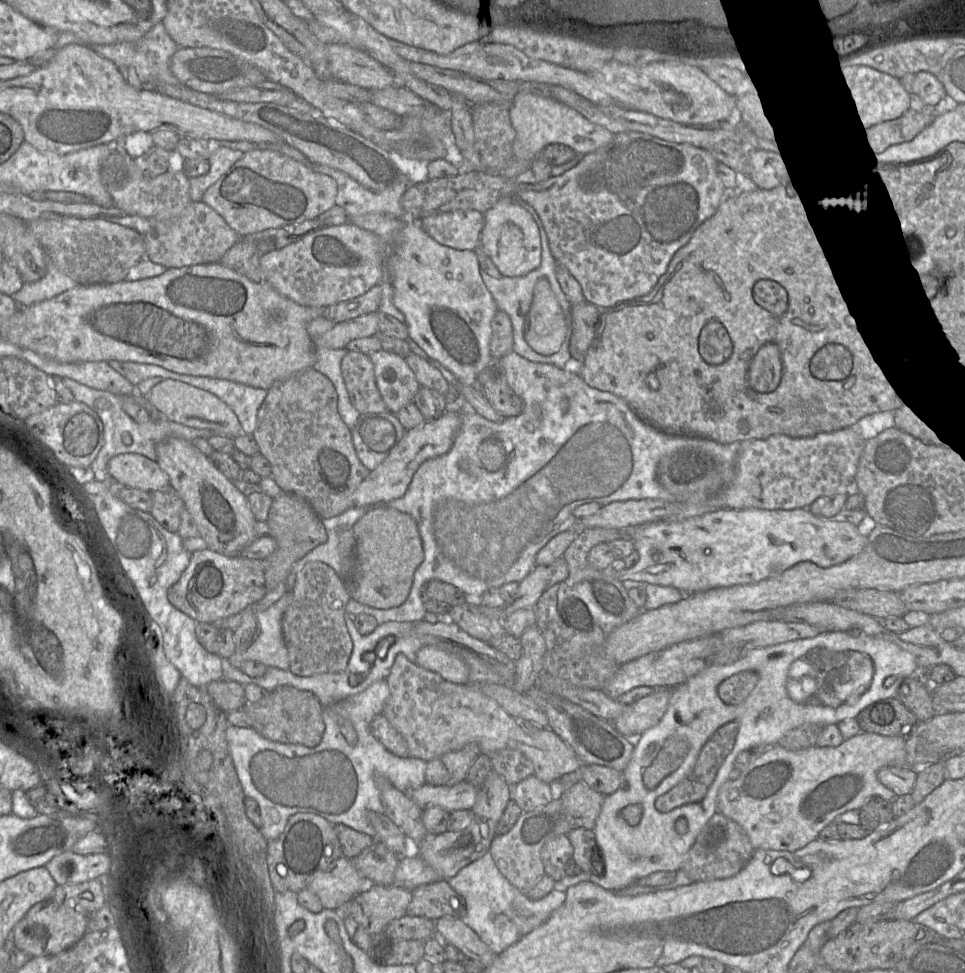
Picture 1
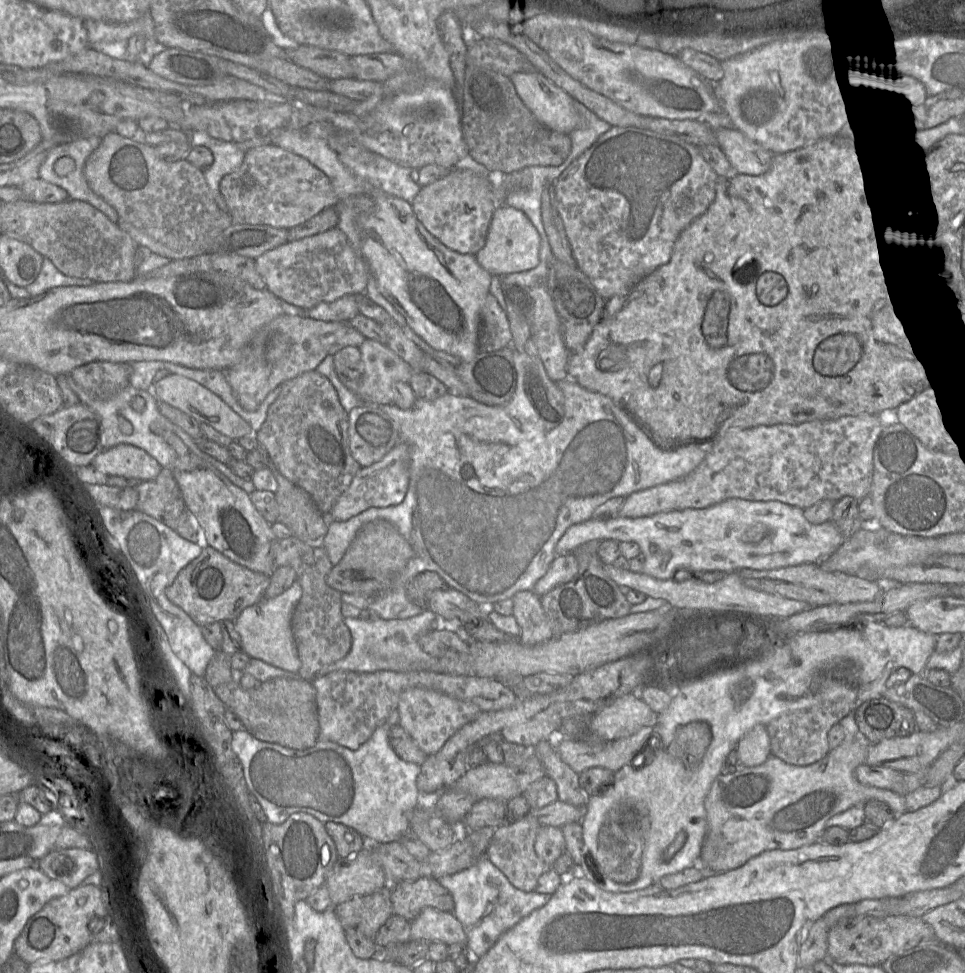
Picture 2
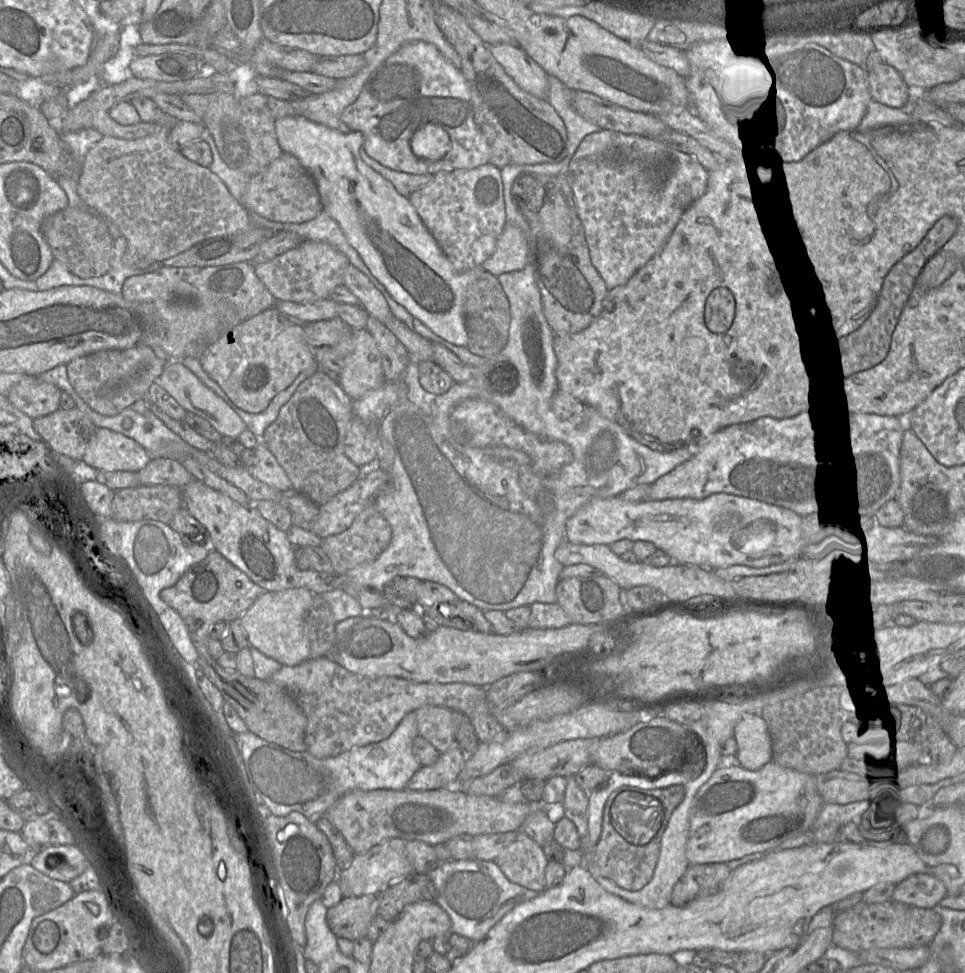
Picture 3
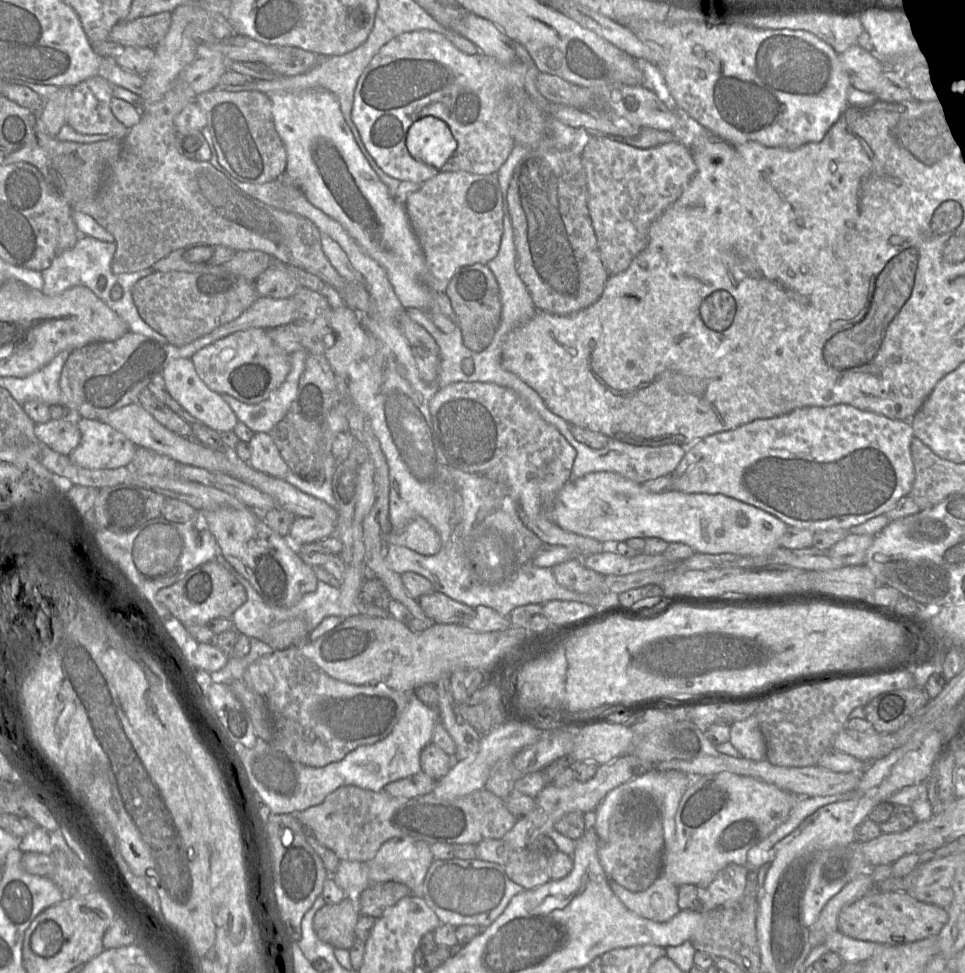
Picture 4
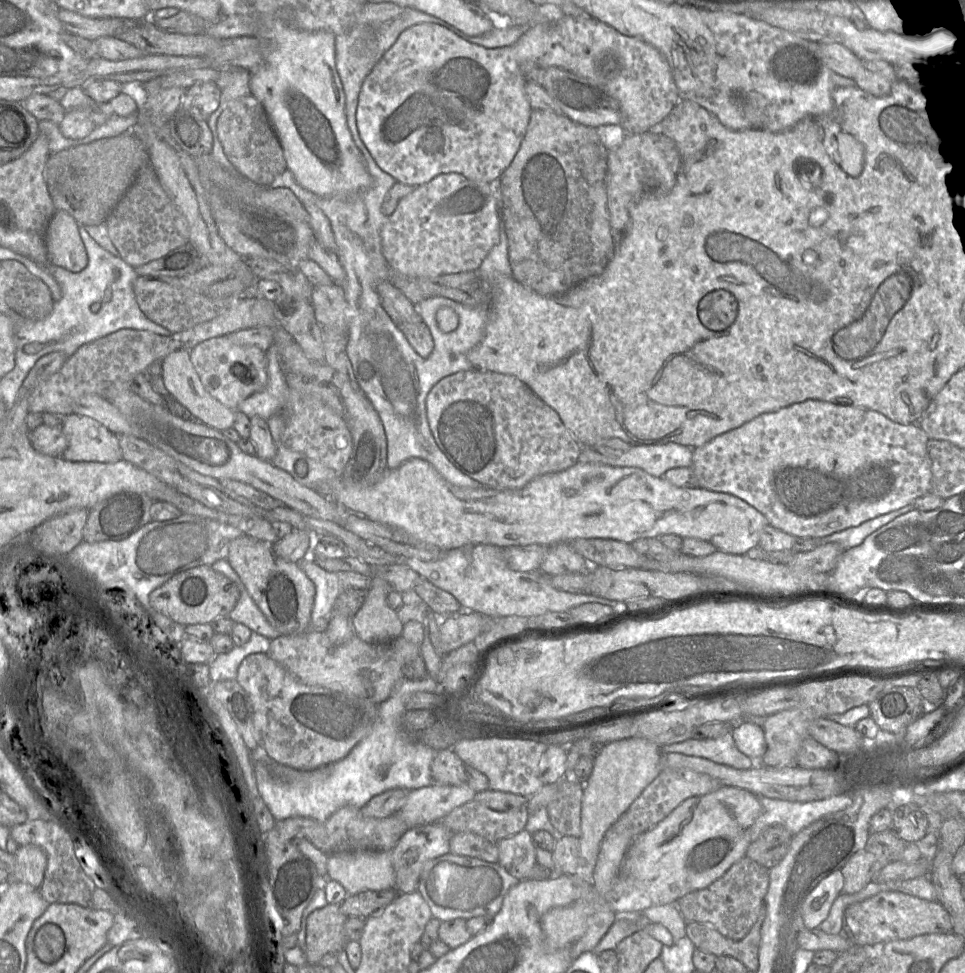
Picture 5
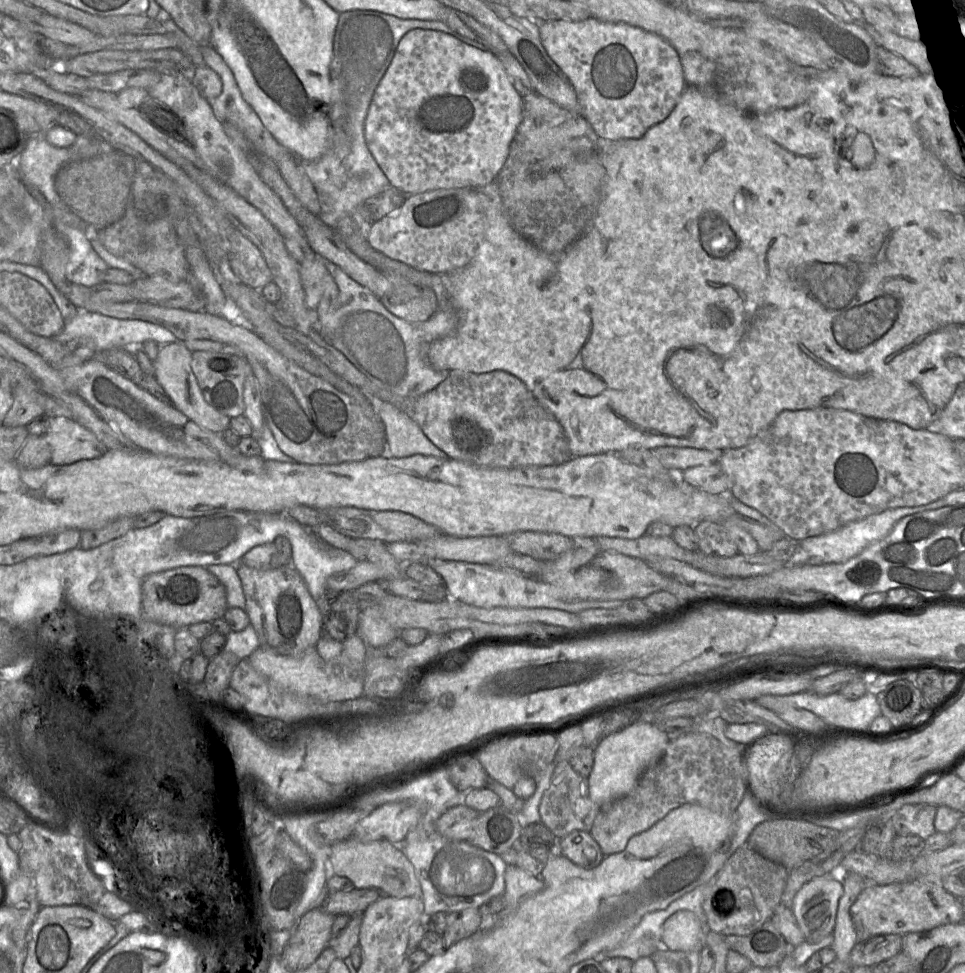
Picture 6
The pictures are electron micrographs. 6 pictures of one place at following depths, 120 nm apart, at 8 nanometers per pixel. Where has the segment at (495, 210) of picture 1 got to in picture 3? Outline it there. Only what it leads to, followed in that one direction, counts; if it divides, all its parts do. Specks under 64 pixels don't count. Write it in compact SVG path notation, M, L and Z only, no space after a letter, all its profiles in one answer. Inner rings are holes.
M512 224L505 225L494 253L483 262L482 269L492 275L521 270L528 264L528 243L524 232Z

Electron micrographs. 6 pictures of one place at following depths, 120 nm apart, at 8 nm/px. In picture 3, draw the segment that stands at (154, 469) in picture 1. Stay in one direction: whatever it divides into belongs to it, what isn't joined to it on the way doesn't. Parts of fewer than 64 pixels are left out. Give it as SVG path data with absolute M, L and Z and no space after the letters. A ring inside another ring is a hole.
M97 428L82 462L99 471L138 472L151 460L133 439L107 428Z

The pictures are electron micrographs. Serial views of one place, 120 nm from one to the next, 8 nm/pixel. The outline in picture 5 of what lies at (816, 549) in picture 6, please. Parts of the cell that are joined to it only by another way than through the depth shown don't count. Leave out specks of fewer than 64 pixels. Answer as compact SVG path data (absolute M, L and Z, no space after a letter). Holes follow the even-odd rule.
M909 504L903 508L892 511L887 514L880 515L876 518L868 520L859 526L851 527L843 531L834 533L830 536L826 536L821 539L821 545L829 543L837 543L841 545L845 551L860 546L865 539L872 533L890 523L897 517L904 515L910 511L915 510L913 504Z

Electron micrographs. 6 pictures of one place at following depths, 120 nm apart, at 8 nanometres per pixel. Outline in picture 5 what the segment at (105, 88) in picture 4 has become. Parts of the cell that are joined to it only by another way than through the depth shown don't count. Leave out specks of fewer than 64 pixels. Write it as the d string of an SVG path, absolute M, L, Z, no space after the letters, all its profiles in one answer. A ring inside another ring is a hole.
M110 101L107 104L94 103L87 108L67 111L58 127L64 137L81 139L89 135L97 126L105 123L112 114Z

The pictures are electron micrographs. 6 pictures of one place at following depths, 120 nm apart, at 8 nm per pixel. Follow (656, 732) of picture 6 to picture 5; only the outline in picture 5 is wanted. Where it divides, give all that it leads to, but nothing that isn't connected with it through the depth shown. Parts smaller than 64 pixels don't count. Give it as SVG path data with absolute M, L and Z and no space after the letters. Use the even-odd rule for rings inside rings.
M638 735L610 742L602 747L594 758L593 770L585 782L581 808L580 851L584 858L581 878L591 883L602 840L607 830L630 807L642 791L654 780L662 769L662 749L655 743Z

